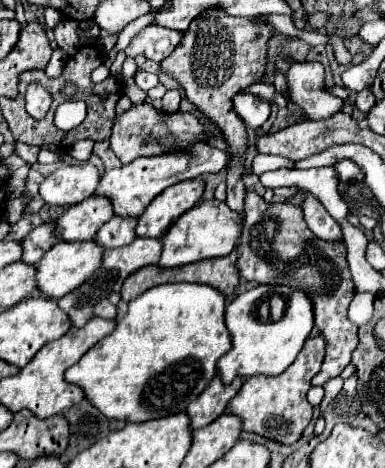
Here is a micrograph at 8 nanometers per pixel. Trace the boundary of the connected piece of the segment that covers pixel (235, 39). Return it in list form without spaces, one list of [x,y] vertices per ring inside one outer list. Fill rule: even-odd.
[[[206,9],[190,23],[172,55],[160,63],[162,71],[178,79],[188,99],[222,129],[234,151],[246,149],[246,127],[232,107],[232,97],[262,79],[272,35],[274,27],[254,17],[230,17],[222,9]]]

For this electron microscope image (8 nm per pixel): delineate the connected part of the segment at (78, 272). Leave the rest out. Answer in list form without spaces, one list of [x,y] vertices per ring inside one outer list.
[[[56,243],[46,255],[36,263],[36,287],[42,291],[48,299],[60,299],[68,291],[74,291],[88,275],[100,265],[100,247],[96,243]]]

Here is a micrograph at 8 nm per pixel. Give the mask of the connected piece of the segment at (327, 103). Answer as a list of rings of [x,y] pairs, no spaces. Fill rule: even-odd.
[[[292,63],[286,79],[290,87],[290,99],[314,121],[332,117],[344,105],[342,99],[324,91],[322,63]]]

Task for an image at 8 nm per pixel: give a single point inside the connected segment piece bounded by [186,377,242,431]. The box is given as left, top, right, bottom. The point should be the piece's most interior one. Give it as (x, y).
(211, 403)

